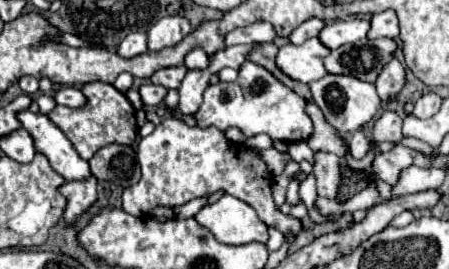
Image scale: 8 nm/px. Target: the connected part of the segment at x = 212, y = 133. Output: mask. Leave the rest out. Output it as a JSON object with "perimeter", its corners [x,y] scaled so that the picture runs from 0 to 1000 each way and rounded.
{"perimeter":[[[372,435],[345,487],[310,524],[305,591],[314,613],[314,673],[292,695],[292,747],[274,755],[274,777],[301,807],[327,799],[350,762],[399,770],[443,732],[465,732],[479,710],[501,710],[546,755],[555,755],[590,836],[612,836],[630,866],[666,866],[670,829],[639,814],[608,747],[604,695],[608,651],[595,606],[563,554],[528,546],[483,472],[421,472],[399,442]]]}

